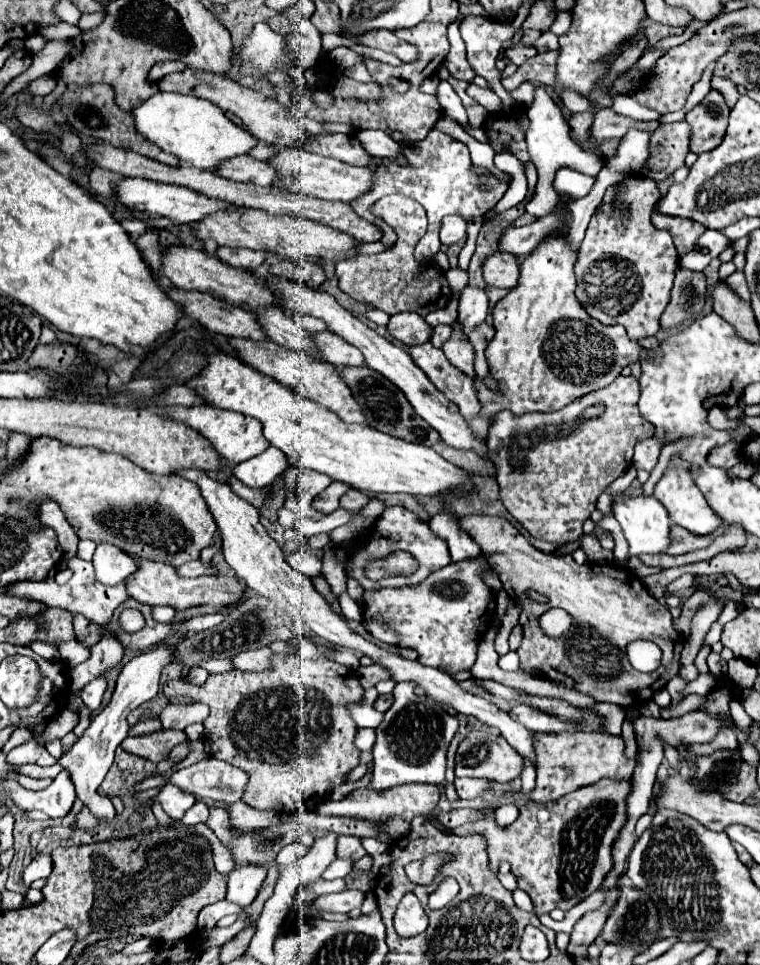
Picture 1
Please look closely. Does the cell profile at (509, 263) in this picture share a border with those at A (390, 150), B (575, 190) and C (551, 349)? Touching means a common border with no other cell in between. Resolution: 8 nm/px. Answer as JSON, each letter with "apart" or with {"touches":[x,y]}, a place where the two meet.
{"A":"apart","B":"apart","C":{"touches":[518,278]}}

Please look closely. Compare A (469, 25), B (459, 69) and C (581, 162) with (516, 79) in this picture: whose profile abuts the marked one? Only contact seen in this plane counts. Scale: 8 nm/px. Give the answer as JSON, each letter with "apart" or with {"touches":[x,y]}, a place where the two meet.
{"A":{"touches":[503,86]},"B":"apart","C":{"touches":[544,85]}}

